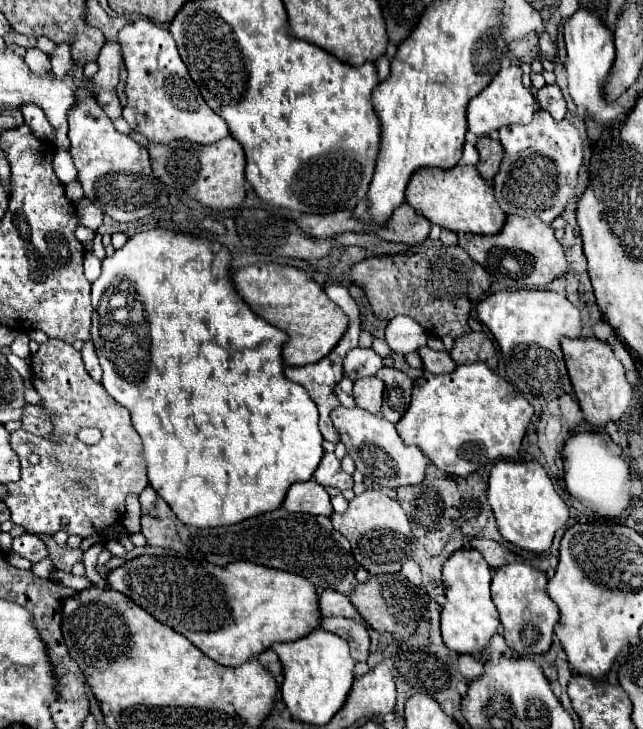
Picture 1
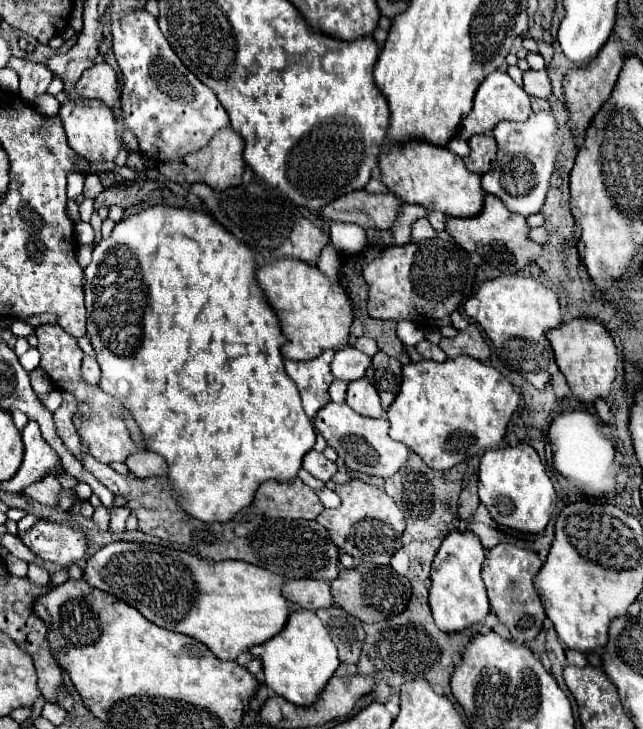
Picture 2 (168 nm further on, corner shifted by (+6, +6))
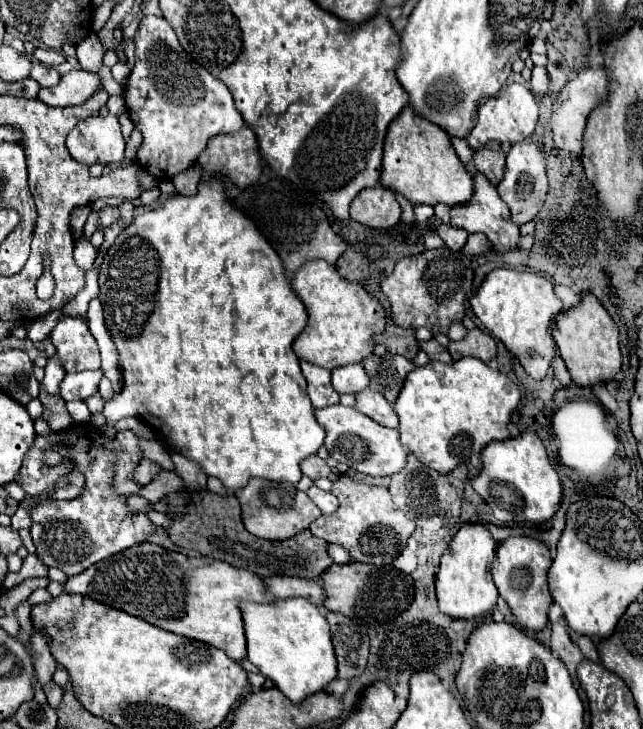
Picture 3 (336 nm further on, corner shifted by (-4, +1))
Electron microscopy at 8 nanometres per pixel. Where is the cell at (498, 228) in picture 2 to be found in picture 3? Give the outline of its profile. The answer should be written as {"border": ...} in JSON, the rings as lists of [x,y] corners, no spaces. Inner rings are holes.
{"border":[[[480,173],[474,177],[474,197],[472,197],[470,205],[458,205],[458,207],[450,209],[450,217],[452,217],[452,221],[450,221],[452,227],[466,229],[468,233],[484,233],[492,251],[496,251],[496,253],[506,253],[506,251],[518,249],[518,241],[522,237],[520,225],[512,221],[510,209],[498,195],[496,187],[490,181],[486,181],[486,177],[482,177]]]}

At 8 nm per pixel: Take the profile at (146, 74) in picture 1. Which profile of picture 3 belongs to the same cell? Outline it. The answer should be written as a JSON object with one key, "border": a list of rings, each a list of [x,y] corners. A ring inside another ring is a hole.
{"border":[[[148,15],[140,21],[134,35],[134,69],[126,81],[126,105],[134,127],[142,133],[142,145],[138,147],[138,163],[158,181],[172,179],[176,173],[186,171],[196,163],[196,157],[206,149],[208,141],[220,133],[234,133],[244,127],[242,115],[236,111],[232,95],[226,85],[212,77],[202,65],[192,61],[192,57],[180,47],[174,29],[164,17]]]}

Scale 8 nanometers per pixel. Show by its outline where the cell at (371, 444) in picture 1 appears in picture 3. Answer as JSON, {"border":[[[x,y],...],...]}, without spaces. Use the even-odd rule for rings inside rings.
{"border":[[[330,405],[326,409],[316,409],[316,421],[324,427],[326,431],[326,449],[328,453],[338,461],[338,463],[346,463],[348,467],[370,475],[370,477],[386,477],[386,475],[394,475],[398,471],[404,469],[408,453],[400,443],[398,437],[398,429],[388,429],[376,421],[372,421],[370,417],[366,417],[364,413],[360,413],[354,407],[346,407],[346,405]]]}

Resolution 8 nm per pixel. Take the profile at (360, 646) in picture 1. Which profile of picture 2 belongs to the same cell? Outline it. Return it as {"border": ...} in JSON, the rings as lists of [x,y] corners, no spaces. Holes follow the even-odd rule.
{"border":[[[336,606],[320,608],[316,614],[322,620],[322,624],[328,628],[330,638],[338,648],[340,662],[356,664],[362,650],[364,636],[366,636],[362,622]]]}

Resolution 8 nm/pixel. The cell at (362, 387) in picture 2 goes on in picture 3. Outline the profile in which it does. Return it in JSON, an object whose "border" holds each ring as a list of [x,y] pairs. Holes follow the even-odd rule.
{"border":[[[370,387],[356,395],[356,409],[384,427],[398,427],[398,415],[394,413],[392,405],[382,397],[382,393]]]}

